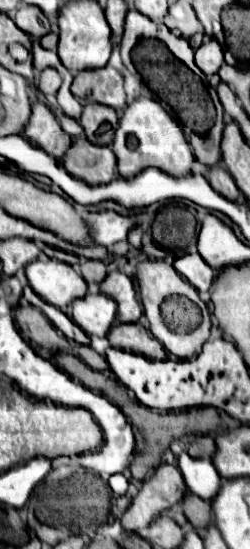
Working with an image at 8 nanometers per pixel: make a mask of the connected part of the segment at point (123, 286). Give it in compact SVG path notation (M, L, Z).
M111 271L101 281L101 293L109 295L117 303L117 321L119 323L137 323L139 321L141 303L137 299L133 281L125 273Z

